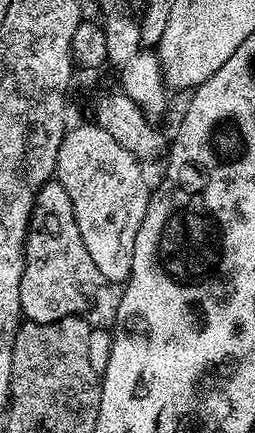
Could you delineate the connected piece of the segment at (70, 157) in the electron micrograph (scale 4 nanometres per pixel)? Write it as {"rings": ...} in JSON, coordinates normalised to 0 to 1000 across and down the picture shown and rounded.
{"rings":[[[345,279],[318,293],[255,300],[251,323],[227,344],[216,420],[275,446],[275,464],[290,483],[290,501],[306,533],[322,538],[322,557],[337,564],[337,584],[353,584],[369,612],[384,612],[384,630],[412,656],[459,654],[482,658],[502,651],[502,633],[525,603],[525,547],[541,547],[541,529],[557,520],[557,501],[573,501],[573,483],[588,457],[588,423],[565,416],[553,370],[514,358],[416,298]]]}

